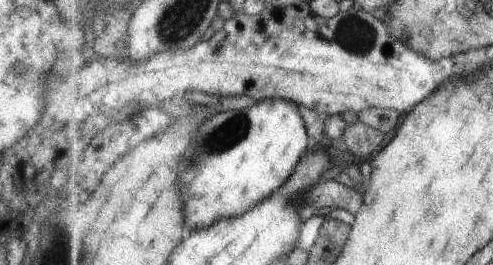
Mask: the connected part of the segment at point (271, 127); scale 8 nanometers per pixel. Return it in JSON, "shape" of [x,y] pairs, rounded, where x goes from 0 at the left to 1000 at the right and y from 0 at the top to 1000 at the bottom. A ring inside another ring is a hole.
{"shape":[[[584,374],[533,377],[489,419],[432,423],[408,464],[404,494],[391,509],[387,555],[375,570],[375,592],[363,615],[367,751],[375,758],[383,849],[424,857],[444,819],[489,811],[525,751],[538,751],[546,728],[570,713],[594,660],[598,630],[611,615],[631,540],[619,449],[611,442],[602,392]]]}

